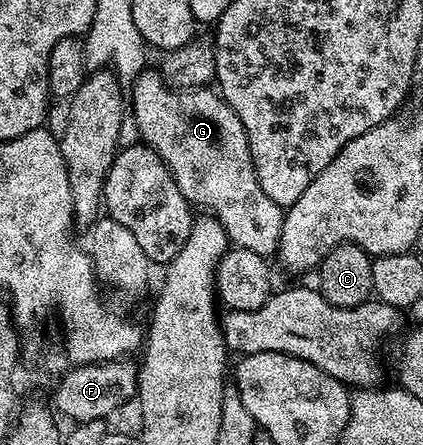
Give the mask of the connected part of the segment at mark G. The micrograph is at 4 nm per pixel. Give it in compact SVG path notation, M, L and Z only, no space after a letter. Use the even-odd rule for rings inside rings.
M145 68L130 87L130 114L136 126L140 129L140 138L147 145L151 146L153 150L156 150L158 156L162 156L162 160L168 165L168 171L174 176L174 180L178 184L178 190L182 192L182 196L187 200L189 207L197 208L196 206L201 206L204 209L201 211L207 212L211 217L216 218L218 224L222 224L229 243L233 247L249 250L250 252L258 252L265 256L275 255L279 251L285 207L274 204L274 200L270 200L270 196L266 196L266 192L262 192L262 184L258 184L258 176L254 172L254 160L250 156L250 144L248 143L246 128L242 128L242 120L238 120L234 108L230 108L230 104L226 104L226 100L221 98L215 89L177 88L166 81L163 73L156 71L155 74L151 68Z

